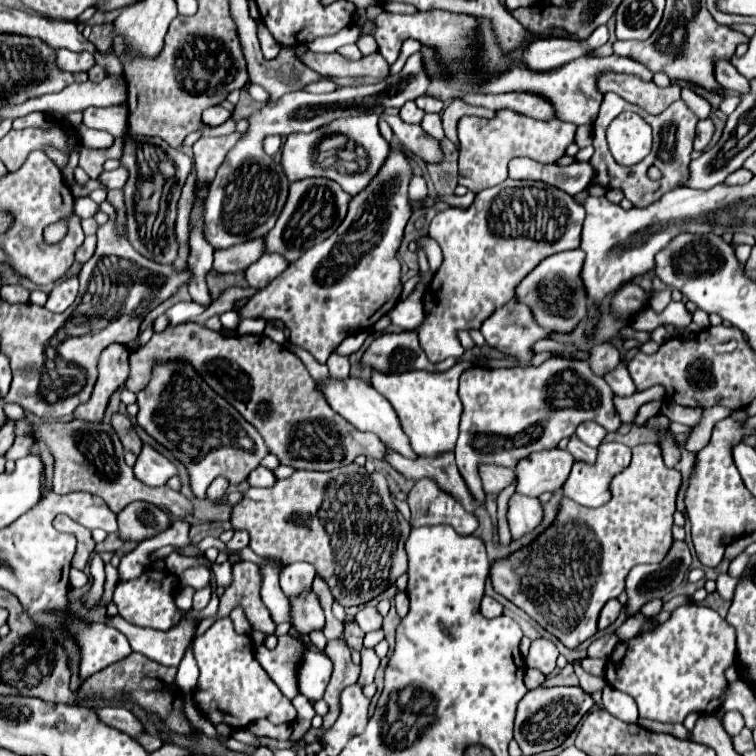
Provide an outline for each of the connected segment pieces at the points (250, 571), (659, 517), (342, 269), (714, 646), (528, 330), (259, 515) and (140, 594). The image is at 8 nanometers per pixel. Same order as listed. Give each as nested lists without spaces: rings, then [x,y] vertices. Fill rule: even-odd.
[[[241,561],[233,565],[232,586],[220,598],[220,606],[218,606],[216,616],[203,619],[196,629],[196,635],[204,634],[218,618],[228,616],[236,606],[240,606],[244,610],[252,628],[266,632],[266,634],[272,634],[276,624],[270,620],[270,614],[260,600],[261,584],[262,576],[257,564]]]
[[[640,444],[632,448],[630,466],[612,478],[612,498],[608,504],[600,508],[584,508],[562,496],[556,520],[542,534],[508,558],[490,562],[494,590],[524,610],[544,630],[554,634],[566,648],[578,648],[598,632],[598,614],[608,600],[618,598],[624,592],[628,572],[636,564],[658,564],[668,554],[668,548],[672,546],[672,516],[676,510],[678,486],[680,472],[664,464],[662,452],[656,444]]]
[[[394,142],[392,156],[388,156],[376,180],[372,180],[364,192],[350,198],[348,214],[340,228],[328,240],[304,252],[304,256],[292,262],[268,288],[248,298],[248,302],[238,308],[240,320],[282,320],[290,330],[290,340],[308,350],[320,364],[326,364],[328,356],[344,338],[370,330],[396,306],[402,294],[400,262],[394,258],[402,242],[404,226],[412,214],[408,198],[412,176],[414,170],[406,158],[406,148]],[[392,170],[400,172],[400,176],[392,176]]]
[[[680,606],[670,620],[652,632],[620,642],[606,666],[606,680],[612,688],[630,694],[642,718],[658,722],[682,722],[690,712],[712,714],[724,702],[724,670],[734,664],[734,628],[714,610],[704,606]],[[620,656],[620,662],[614,660]]]
[[[510,300],[484,320],[480,332],[492,348],[506,352],[520,362],[528,362],[532,358],[530,348],[534,342],[550,336],[546,328],[540,328],[532,320],[530,308],[516,300]]]
[[[348,464],[330,472],[298,470],[292,476],[278,480],[270,488],[248,488],[242,500],[232,506],[230,524],[232,530],[246,530],[250,534],[248,546],[260,556],[280,556],[290,564],[292,562],[314,564],[316,572],[322,574],[334,598],[338,598],[342,606],[358,606],[372,600],[390,584],[394,584],[396,578],[404,574],[408,568],[404,542],[410,534],[410,524],[396,510],[386,478],[380,476],[378,472],[368,474],[366,468],[358,464]],[[322,504],[326,506],[326,510],[336,510],[332,506],[346,506],[346,518],[344,516],[338,518],[336,512],[328,512],[322,518],[320,514]]]
[[[148,568],[146,572],[142,572],[138,578],[132,580],[120,580],[116,584],[116,592],[114,592],[114,604],[118,608],[118,614],[134,624],[134,626],[144,626],[144,628],[156,628],[156,630],[168,630],[172,628],[176,622],[182,620],[182,614],[178,612],[176,604],[174,604],[174,594],[180,588],[180,580],[178,576],[174,576],[170,570],[166,568]]]

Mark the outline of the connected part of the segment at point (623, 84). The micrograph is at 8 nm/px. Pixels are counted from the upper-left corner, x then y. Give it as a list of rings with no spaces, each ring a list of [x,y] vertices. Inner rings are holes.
[[[604,72],[596,86],[600,88],[600,94],[614,92],[650,114],[660,114],[680,98],[680,86],[674,82],[666,88],[658,88],[654,82],[644,82],[638,76],[620,76],[616,72]]]

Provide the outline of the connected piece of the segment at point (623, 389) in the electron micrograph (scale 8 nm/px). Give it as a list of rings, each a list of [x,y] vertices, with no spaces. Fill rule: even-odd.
[[[618,364],[612,372],[606,372],[604,380],[608,382],[608,386],[612,388],[612,392],[616,396],[632,396],[636,392],[634,382],[632,382],[632,378],[630,378],[624,364]]]

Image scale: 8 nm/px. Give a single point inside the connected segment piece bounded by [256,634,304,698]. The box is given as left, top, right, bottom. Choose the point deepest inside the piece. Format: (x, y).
(281, 663)

